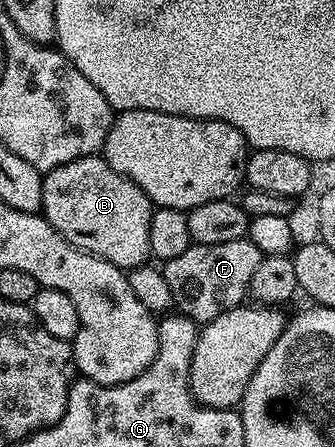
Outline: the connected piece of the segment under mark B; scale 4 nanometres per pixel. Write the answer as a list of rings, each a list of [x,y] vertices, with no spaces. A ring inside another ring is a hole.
[[[99,155],[69,161],[43,175],[42,216],[67,242],[124,269],[142,267],[151,255],[151,198],[133,181],[121,177]]]

